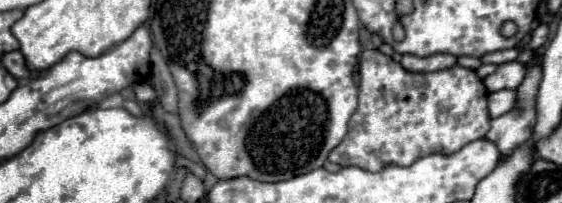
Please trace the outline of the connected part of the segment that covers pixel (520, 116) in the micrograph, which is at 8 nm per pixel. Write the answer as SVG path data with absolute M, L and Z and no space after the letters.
M533 66L527 70L523 84L517 88L517 110L511 110L499 118L491 120L491 130L487 132L487 140L495 142L501 156L513 152L519 144L531 138L531 126L535 124L535 94L539 88L541 66Z

